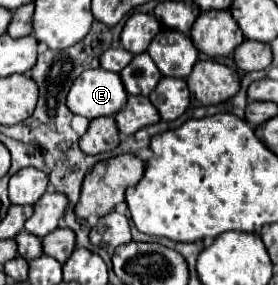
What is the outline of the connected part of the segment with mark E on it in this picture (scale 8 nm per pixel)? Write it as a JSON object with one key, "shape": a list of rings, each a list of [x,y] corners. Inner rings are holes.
{"shape":[[[104,68],[84,70],[72,84],[68,92],[68,108],[74,114],[86,118],[114,116],[126,104],[128,94],[122,88],[120,74],[108,72]]]}

